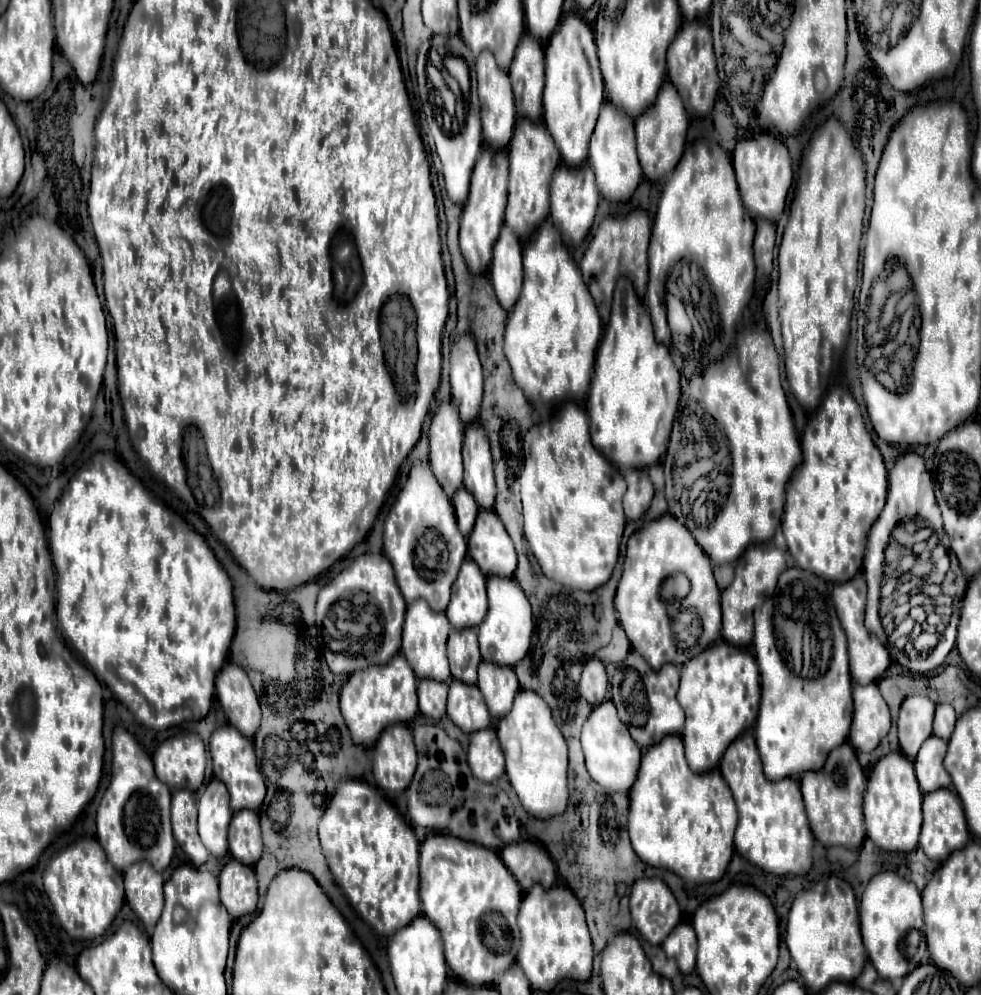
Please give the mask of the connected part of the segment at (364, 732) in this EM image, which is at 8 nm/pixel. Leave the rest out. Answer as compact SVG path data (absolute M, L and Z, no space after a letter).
M399 652L383 666L367 666L349 676L341 688L341 714L355 744L371 746L389 724L409 722L417 712L417 676Z

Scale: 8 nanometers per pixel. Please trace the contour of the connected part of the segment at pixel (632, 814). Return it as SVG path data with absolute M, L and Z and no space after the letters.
M677 734L663 736L659 744L643 752L637 780L629 790L627 822L633 850L643 862L673 870L697 884L715 882L725 874L733 856L735 824L735 800L719 768L703 774L691 772Z

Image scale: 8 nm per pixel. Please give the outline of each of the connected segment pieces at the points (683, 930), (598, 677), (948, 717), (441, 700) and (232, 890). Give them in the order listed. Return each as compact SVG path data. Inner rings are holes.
M687 922L677 924L663 942L663 950L667 958L677 960L679 970L683 974L689 974L695 968L695 956L697 956L697 938L691 924Z
M589 658L583 666L581 680L579 680L581 696L591 704L601 704L607 696L607 672L601 660Z
M939 704L937 710L935 710L935 722L933 722L933 728L935 728L935 736L943 738L943 740L949 740L953 728L955 728L955 722L957 722L957 714L953 710L951 704Z
M421 678L417 686L419 696L419 710L427 718L439 720L445 714L447 702L447 682L437 682L431 678Z
M231 858L219 874L221 904L233 918L241 918L257 908L257 880L255 872L247 864Z

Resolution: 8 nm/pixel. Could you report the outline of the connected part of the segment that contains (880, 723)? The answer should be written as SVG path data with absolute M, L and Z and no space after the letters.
M877 682L867 686L853 684L855 716L849 732L849 742L855 750L871 752L879 746L881 738L887 736L891 728L889 708L877 688Z

